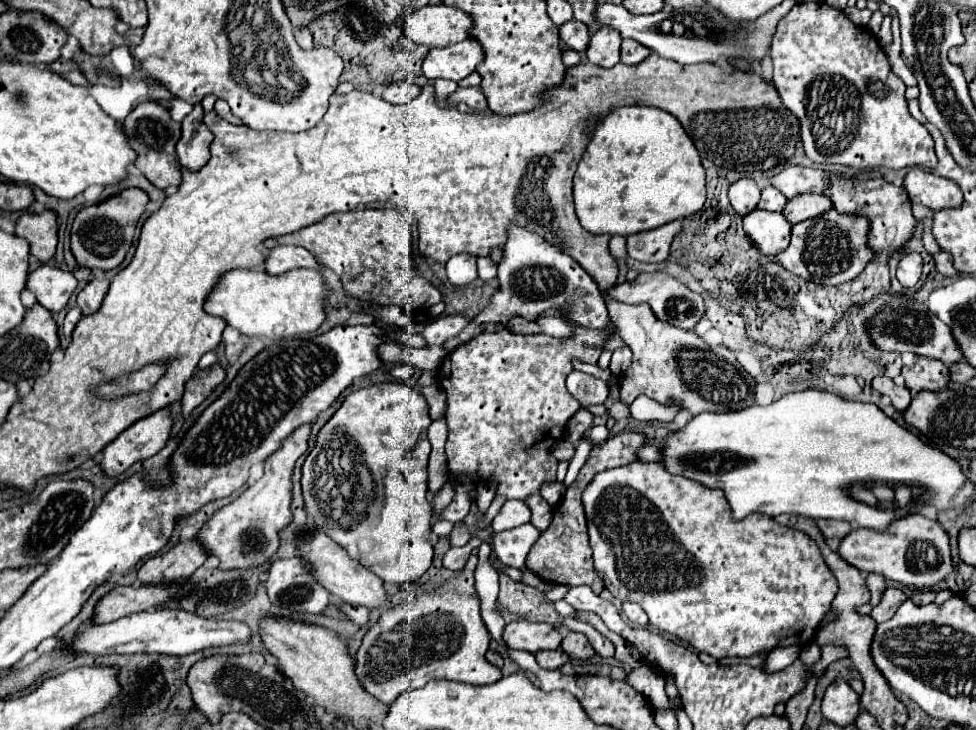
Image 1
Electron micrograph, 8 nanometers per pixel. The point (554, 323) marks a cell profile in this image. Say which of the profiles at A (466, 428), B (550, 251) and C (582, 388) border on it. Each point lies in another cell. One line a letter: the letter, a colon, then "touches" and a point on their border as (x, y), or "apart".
A: touches (563, 338)
B: touches (566, 318)
C: apart

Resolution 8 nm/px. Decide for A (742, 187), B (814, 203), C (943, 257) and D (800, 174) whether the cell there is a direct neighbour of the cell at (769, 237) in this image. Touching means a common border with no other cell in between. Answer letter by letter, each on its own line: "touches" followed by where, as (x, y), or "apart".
A: touches (750, 211)
B: touches (786, 219)
C: apart
D: apart

